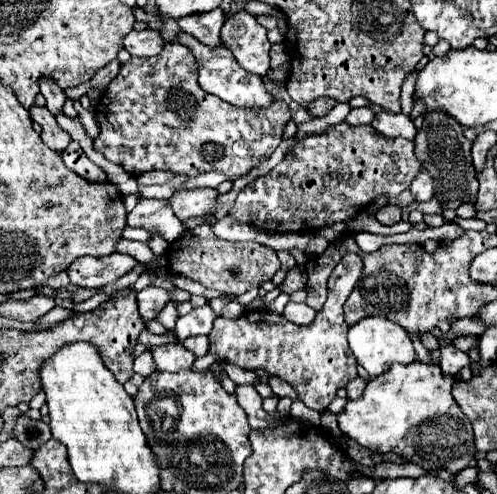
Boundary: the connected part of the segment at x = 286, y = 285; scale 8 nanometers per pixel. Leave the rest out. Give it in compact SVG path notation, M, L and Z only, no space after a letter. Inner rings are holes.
M293 267L287 275L285 275L285 279L283 279L283 283L279 285L279 291L281 293L287 293L287 295L291 295L293 291L299 291L299 289L305 289L305 283L307 283L307 275L299 269L299 267Z

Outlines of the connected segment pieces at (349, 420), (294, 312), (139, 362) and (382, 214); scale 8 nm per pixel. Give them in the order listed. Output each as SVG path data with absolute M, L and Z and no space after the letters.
M421 361L409 365L395 363L387 373L371 379L359 399L347 399L343 413L337 415L339 429L347 437L355 439L361 447L373 453L381 453L381 455L395 453L411 463L417 463L425 471L447 469L451 473L459 473L461 469L467 467L469 459L475 455L475 443L473 443L471 423L451 395L453 383L455 379L443 375L439 365L425 365Z
M289 301L283 311L283 317L295 325L309 325L315 319L315 315L317 311L311 309L307 303L293 303L293 301Z
M149 351L141 353L139 357L135 357L135 373L139 373L141 377L147 377L147 375L151 375L153 371L155 371L155 363L153 363Z
M389 203L389 205L383 207L381 211L377 211L375 217L377 217L377 221L383 223L383 225L395 225L395 223L401 221L401 207Z

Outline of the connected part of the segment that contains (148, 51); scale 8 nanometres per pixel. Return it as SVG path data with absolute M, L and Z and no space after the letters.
M143 29L143 31L131 31L123 39L123 47L135 57L155 57L163 51L165 41L159 31Z

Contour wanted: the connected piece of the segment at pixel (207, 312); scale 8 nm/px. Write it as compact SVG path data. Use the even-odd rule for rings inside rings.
M203 305L203 307L193 309L191 313L179 317L179 319L177 319L177 327L175 327L177 339L179 339L179 341L185 341L187 337L209 333L211 327L213 327L215 317L217 317L217 315L211 311L209 305Z

